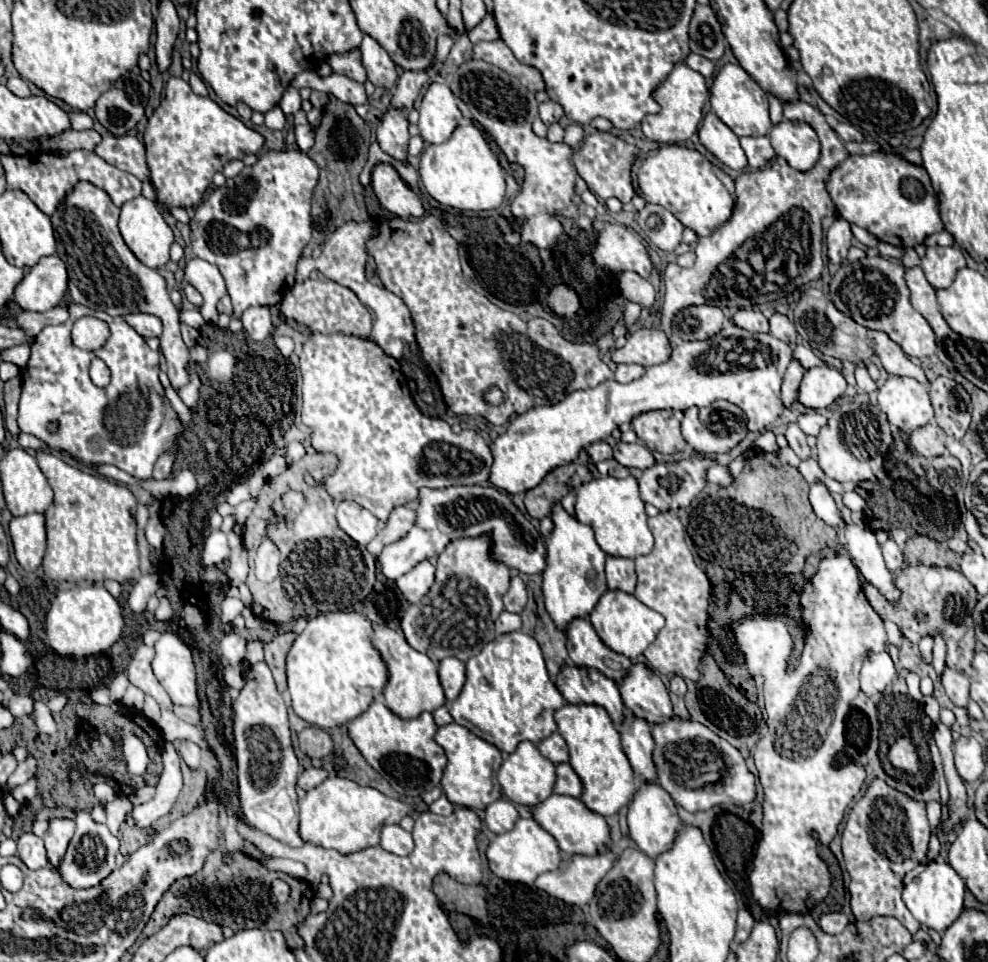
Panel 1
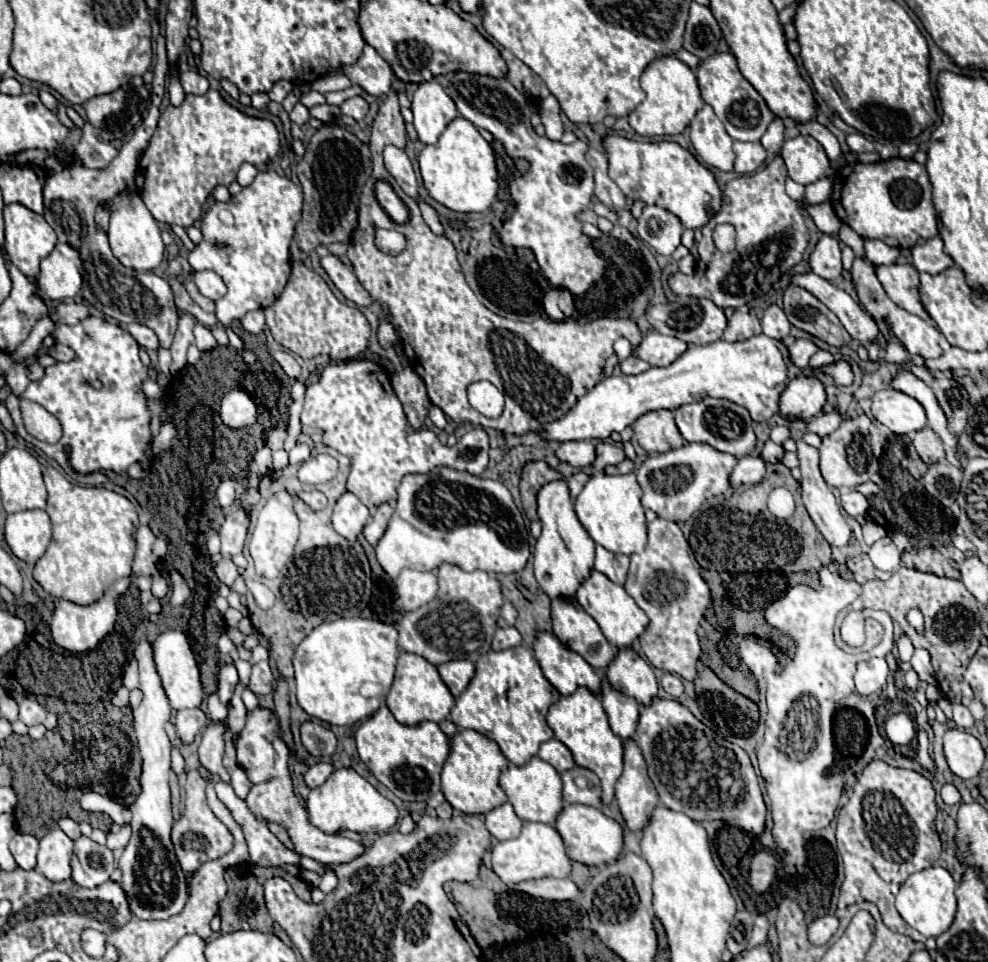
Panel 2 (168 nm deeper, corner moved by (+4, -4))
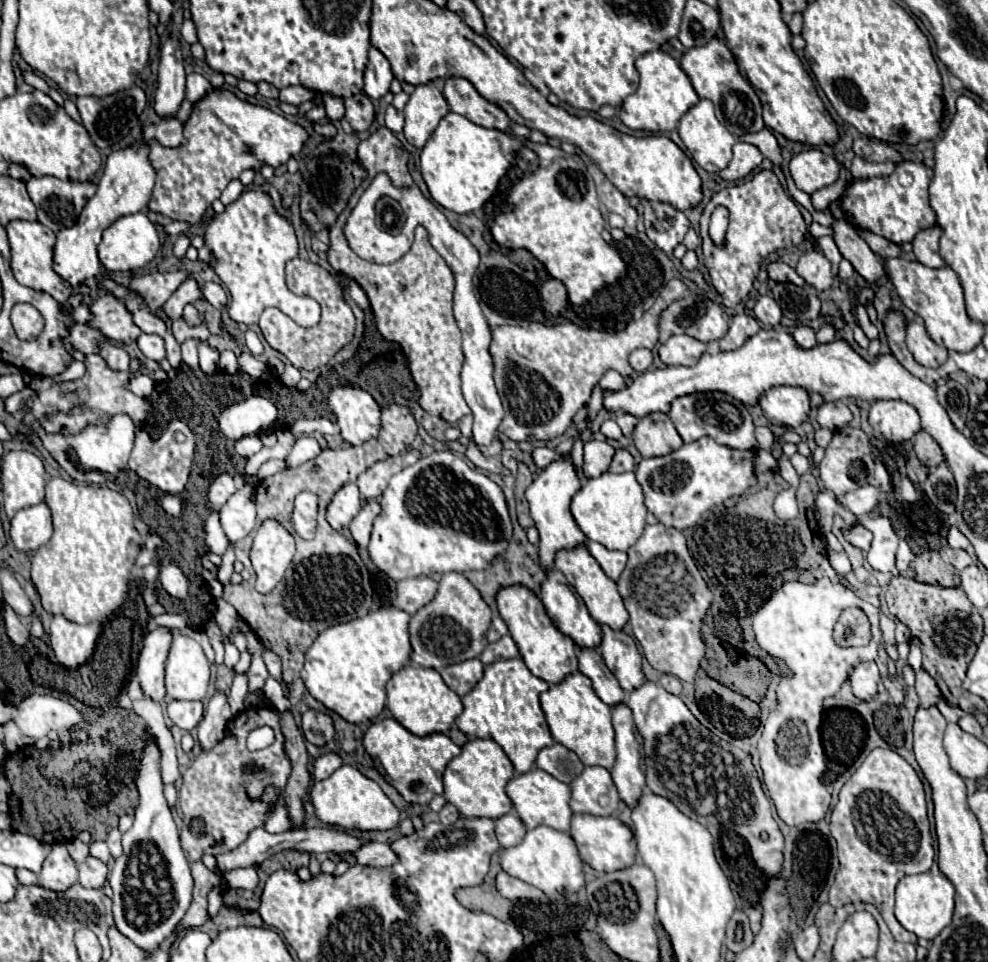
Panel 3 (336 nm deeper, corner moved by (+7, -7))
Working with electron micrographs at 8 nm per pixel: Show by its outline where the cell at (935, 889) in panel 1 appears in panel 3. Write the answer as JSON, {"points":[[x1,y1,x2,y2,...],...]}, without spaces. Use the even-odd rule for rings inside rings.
{"points":[[925,872,917,876,903,876,895,892,895,918,905,930,917,934,919,938,933,940,945,926,951,924,953,896,955,888,943,874]]}

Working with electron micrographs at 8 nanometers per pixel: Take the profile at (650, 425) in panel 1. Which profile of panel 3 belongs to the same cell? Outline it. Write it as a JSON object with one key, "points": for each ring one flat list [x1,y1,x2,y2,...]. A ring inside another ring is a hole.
{"points":[[653,412,643,416,633,430,633,444,643,458,665,456,681,448,681,438,671,426,671,418,663,412]]}

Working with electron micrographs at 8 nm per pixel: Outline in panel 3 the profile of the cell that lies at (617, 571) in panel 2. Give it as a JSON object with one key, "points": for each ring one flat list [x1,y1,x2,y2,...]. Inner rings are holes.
{"points":[[589,542,587,544,589,554,599,562,599,566,603,568,603,572,611,578,617,580,621,576,621,572,625,570,627,564,627,554,625,552,615,552,615,550,607,550,603,544,599,542]]}

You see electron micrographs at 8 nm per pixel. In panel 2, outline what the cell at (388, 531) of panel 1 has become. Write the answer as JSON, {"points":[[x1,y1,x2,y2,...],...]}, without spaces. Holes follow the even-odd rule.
{"points":[[382,503,382,505,376,507,372,519,366,523,366,527,364,527,362,533,364,533,366,541,368,541,372,547,374,547,374,545,380,541,380,537,384,535,386,525,388,525,388,519,392,517,392,513,394,513,394,509,392,509,388,503]]}

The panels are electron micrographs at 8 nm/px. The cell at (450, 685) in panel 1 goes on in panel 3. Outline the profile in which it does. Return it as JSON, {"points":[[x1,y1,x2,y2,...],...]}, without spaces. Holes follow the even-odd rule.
{"points":[[473,658,473,660,465,660,465,662,459,662,459,664,445,666,439,674,441,674,443,682,455,694,465,696,483,676,483,664,479,662,479,658]]}

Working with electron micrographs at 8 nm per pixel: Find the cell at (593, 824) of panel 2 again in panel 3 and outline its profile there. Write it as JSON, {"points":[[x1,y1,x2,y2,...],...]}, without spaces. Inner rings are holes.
{"points":[[573,814,569,836,575,840,579,856,585,864,599,872,615,872,623,866,631,866,635,862,635,838,631,830,613,816,593,816,593,814]]}

